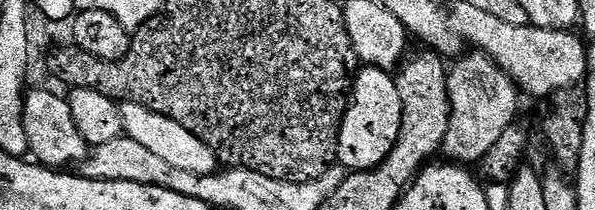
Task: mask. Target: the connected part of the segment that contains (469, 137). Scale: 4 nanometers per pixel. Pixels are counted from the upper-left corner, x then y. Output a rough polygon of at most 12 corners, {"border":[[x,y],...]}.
{"border":[[494,59],[447,70],[442,152],[479,163],[516,124],[521,90]]}

